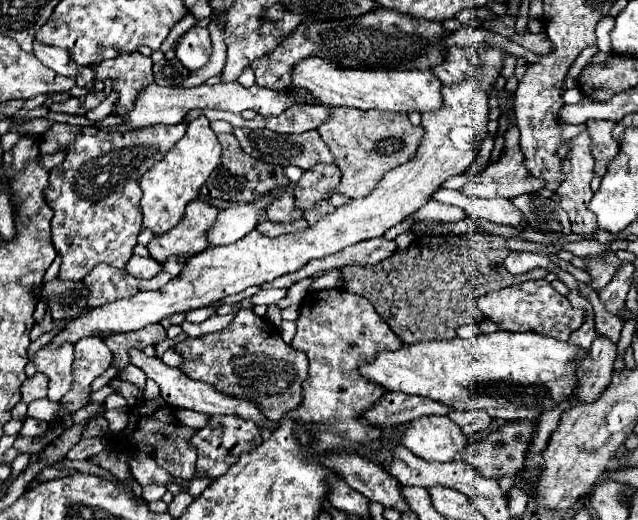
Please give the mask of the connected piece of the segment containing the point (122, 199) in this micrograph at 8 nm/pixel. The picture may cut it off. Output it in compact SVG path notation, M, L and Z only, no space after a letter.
M188 122L174 124L174 126L150 126L130 132L104 132L96 126L72 126L72 124L52 124L40 138L40 156L56 154L58 150L64 152L64 164L58 170L52 170L52 178L60 178L62 186L52 184L46 190L48 206L54 210L52 218L52 242L54 248L62 254L60 274L68 280L82 280L88 272L94 270L98 264L108 264L114 268L126 268L128 260L132 258L132 250L138 244L138 232L142 228L142 212L140 212L140 198L142 190L138 180L146 170L150 170L156 162L160 162L166 152L184 136Z

